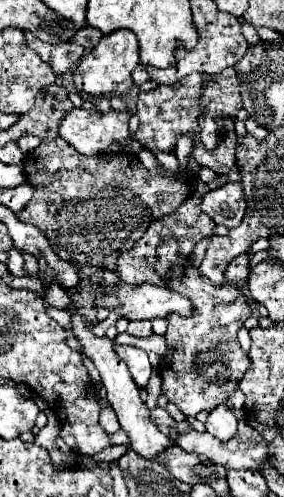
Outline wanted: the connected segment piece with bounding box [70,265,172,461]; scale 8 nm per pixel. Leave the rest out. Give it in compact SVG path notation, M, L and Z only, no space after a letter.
M82 265L80 267L82 275L86 275L86 287L82 287L82 291L78 291L78 295L70 295L70 299L74 299L74 303L78 303L78 315L72 315L72 331L76 333L78 341L84 345L88 357L94 361L96 369L100 371L100 377L102 377L102 385L106 387L108 391L108 403L112 405L112 409L116 411L118 415L118 421L120 421L120 427L126 431L128 435L128 441L130 441L130 449L134 453L138 453L140 457L144 459L156 459L162 451L166 451L172 443L170 443L170 437L160 433L158 427L150 421L148 417L148 407L140 401L140 389L136 389L136 383L132 381L130 377L130 371L126 367L126 363L122 363L122 359L116 357L114 353L114 343L112 339L98 339L90 327L86 327L86 321L92 321L96 323L96 307L94 303L90 303L90 291L94 291L94 287L114 287L114 283L118 283L118 275L112 273L112 271L98 271L96 267L90 267L90 265Z

